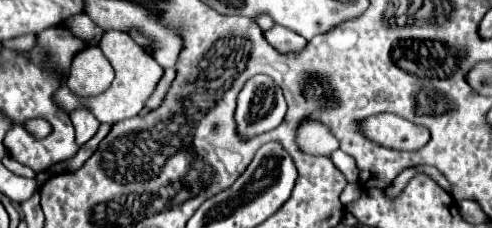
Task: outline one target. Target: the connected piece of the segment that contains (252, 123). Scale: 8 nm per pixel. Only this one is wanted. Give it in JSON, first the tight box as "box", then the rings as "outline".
{"box":[237,75,287,139],"outline":[[[267,75],[251,77],[237,97],[237,135],[251,139],[281,125],[287,103],[281,87]]]}

